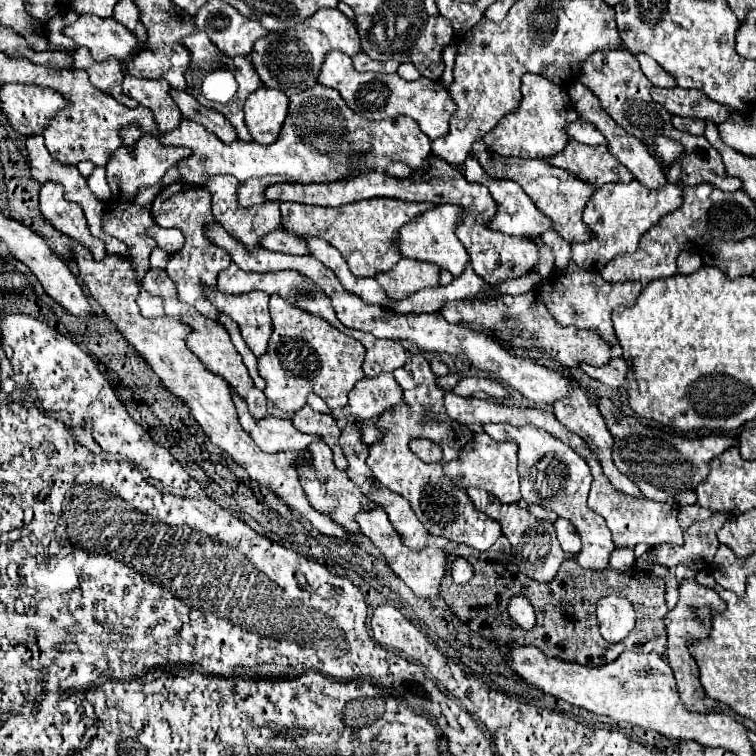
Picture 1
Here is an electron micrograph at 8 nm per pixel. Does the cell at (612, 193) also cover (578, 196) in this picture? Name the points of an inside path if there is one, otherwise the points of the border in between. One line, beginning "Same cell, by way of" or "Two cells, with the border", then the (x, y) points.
Two cells, with the border (571, 243), (586, 243), (593, 238), (592, 229), (584, 222), (583, 211), (586, 209), (586, 204), (594, 195), (597, 187)

